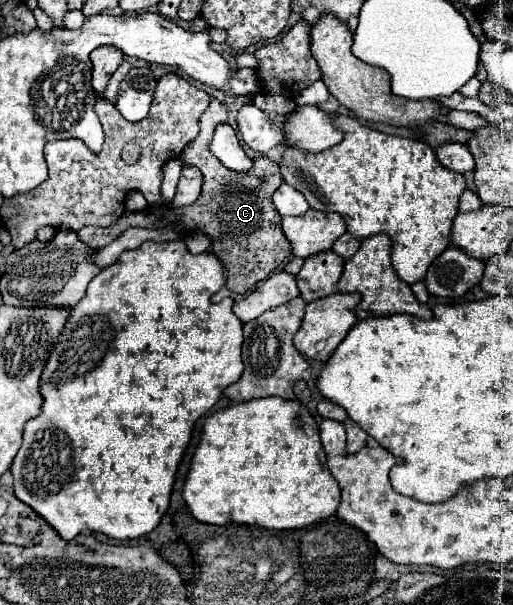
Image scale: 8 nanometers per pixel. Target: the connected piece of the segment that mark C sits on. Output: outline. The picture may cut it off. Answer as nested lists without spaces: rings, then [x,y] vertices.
[[[210,98],[210,108],[202,114],[200,120],[200,136],[197,136],[180,155],[183,163],[194,164],[200,168],[204,176],[202,194],[200,198],[190,206],[150,206],[142,212],[126,212],[120,216],[120,220],[114,224],[114,228],[96,228],[86,226],[78,230],[78,240],[88,244],[90,248],[102,248],[110,244],[114,238],[118,238],[128,228],[170,228],[174,226],[180,236],[188,236],[192,232],[202,232],[210,238],[210,250],[212,254],[222,262],[222,268],[226,272],[226,286],[236,294],[246,294],[252,290],[252,286],[264,278],[268,278],[282,262],[290,260],[292,248],[282,232],[282,216],[272,204],[272,194],[280,188],[282,176],[278,170],[278,164],[274,164],[268,158],[256,158],[254,166],[248,172],[234,172],[222,166],[216,156],[210,156],[208,144],[218,124],[226,123],[228,112],[226,106]]]

